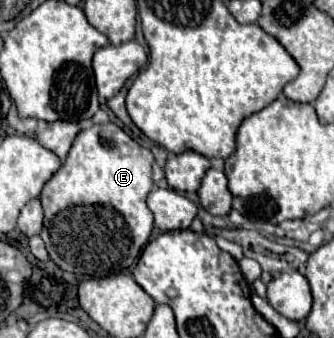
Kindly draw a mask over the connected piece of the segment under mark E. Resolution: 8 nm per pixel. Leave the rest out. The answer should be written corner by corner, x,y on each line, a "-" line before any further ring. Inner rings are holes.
115,123
93,125
77,135
67,159
63,161
63,167
45,183
41,191
45,221
39,235
45,241
47,253
55,261
55,265
77,275
107,277
123,273
137,263
141,249
145,247
153,231
153,213
145,203
153,187
151,165
153,153
133,141

